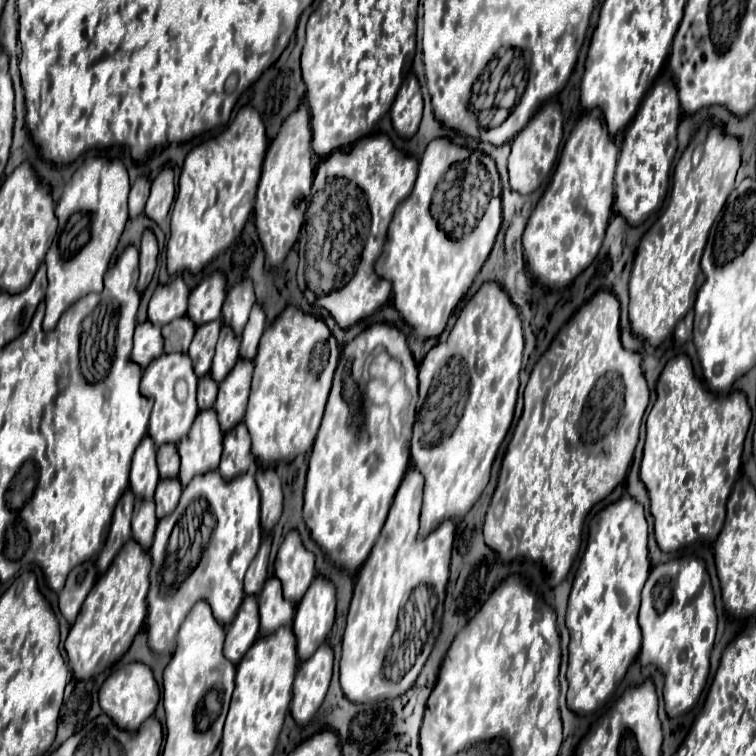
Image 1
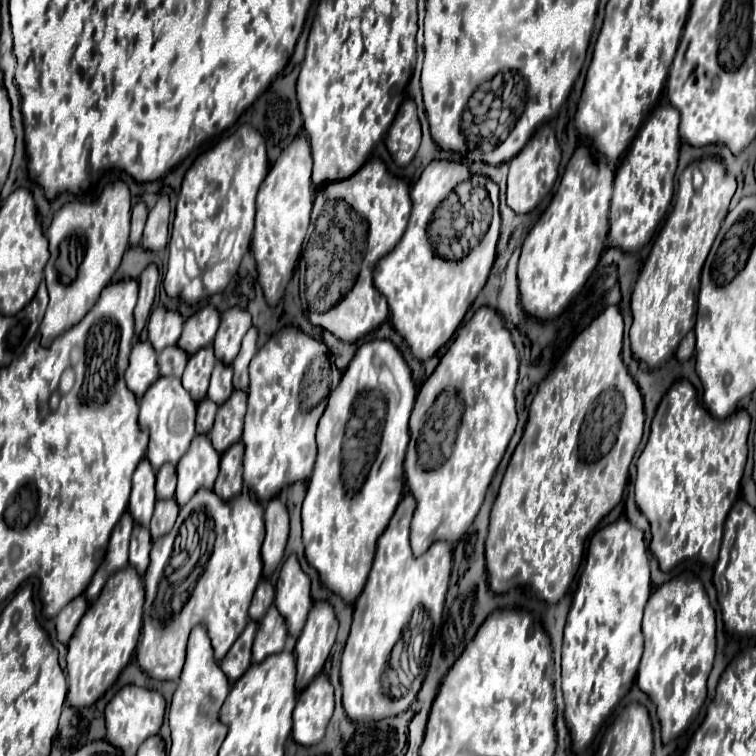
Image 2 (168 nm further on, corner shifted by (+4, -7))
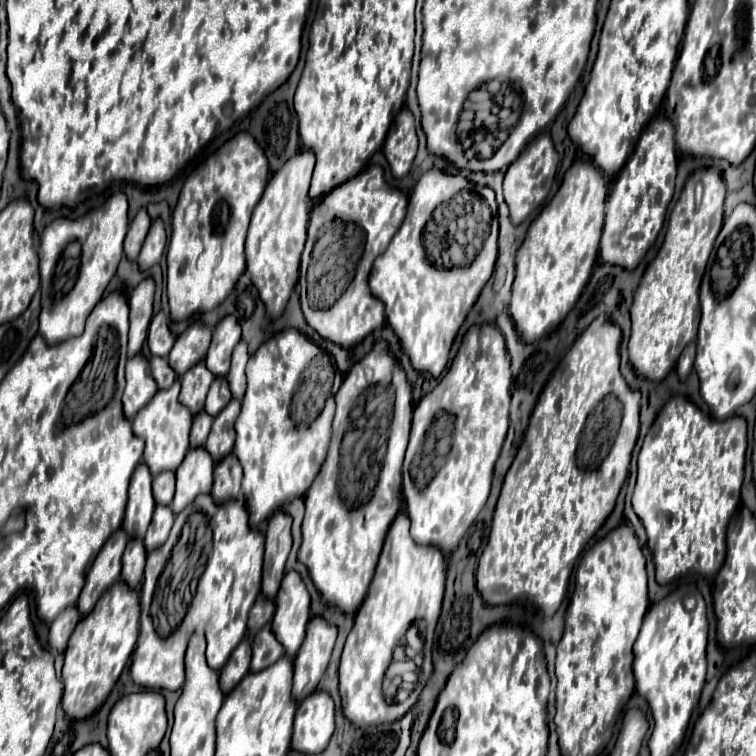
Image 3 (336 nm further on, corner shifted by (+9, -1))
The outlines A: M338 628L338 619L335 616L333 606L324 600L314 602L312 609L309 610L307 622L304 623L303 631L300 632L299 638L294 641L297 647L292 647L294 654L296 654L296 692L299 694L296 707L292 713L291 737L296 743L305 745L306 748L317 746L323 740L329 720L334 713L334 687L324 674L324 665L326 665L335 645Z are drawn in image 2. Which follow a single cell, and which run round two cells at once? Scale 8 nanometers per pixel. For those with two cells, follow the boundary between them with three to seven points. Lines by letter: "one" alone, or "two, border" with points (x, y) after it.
A: two, border (323, 672), (321, 671), (299, 693)

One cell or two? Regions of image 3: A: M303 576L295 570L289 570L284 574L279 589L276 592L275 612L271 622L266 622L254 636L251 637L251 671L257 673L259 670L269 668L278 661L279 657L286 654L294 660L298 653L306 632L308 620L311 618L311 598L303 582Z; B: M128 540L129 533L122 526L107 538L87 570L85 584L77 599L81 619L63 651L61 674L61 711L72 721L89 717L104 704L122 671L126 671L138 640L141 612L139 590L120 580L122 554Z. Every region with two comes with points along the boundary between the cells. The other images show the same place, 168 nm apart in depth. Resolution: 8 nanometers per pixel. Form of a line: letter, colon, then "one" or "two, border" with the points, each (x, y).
A: two, border (271, 622), (272, 632), (283, 647), (284, 654)
B: two, border (119, 580), (116, 580), (97, 599), (93, 607), (81, 616)

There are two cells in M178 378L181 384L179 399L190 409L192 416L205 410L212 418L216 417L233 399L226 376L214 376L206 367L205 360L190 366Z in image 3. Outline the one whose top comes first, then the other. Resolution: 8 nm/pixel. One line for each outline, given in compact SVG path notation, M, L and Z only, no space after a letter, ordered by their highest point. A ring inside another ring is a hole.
M205 360L190 366L190 369L178 377L181 384L179 399L190 409L192 416L204 410L205 399L214 377L206 367Z
M214 377L211 381L210 388L205 399L204 410L209 413L211 417L216 417L220 411L222 411L223 406L227 405L227 402L233 399L229 382L224 377Z

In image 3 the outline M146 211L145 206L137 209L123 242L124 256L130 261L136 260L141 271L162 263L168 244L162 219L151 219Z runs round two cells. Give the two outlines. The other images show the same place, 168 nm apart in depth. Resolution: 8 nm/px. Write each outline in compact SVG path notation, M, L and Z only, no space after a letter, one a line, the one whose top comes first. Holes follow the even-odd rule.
M145 206L138 208L136 217L132 219L132 222L129 222L129 229L123 242L123 254L130 261L135 261L138 257L144 238L149 231L151 217L146 211Z
M160 217L151 219L148 234L144 238L138 257L135 259L141 271L146 271L156 263L162 263L168 240L164 223Z

